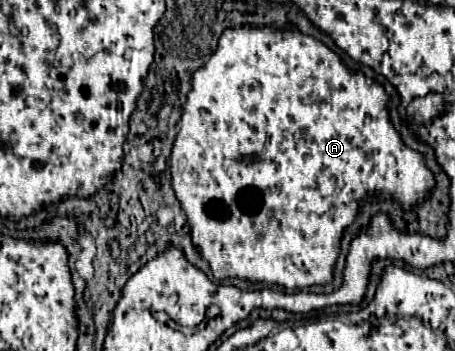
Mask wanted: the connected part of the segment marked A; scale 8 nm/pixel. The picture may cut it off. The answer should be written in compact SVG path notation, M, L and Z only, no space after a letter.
M234 28L224 30L218 42L218 50L212 54L208 64L194 72L192 90L188 92L184 114L180 120L180 132L176 136L172 156L170 156L170 170L172 170L172 188L176 198L180 200L188 224L192 228L192 242L200 248L200 254L208 260L214 276L218 280L224 278L246 278L252 282L268 282L278 284L284 288L306 288L312 284L328 284L332 280L332 268L338 258L338 242L342 230L354 222L358 206L366 192L376 190L380 196L390 196L408 210L416 200L422 200L428 190L434 188L434 176L424 166L422 154L406 148L392 128L386 110L386 92L382 86L374 84L362 72L350 72L340 64L338 56L324 46L322 42L314 40L312 36L304 36L296 30L282 30L272 32L270 28Z

